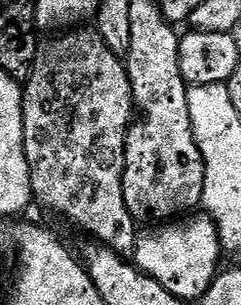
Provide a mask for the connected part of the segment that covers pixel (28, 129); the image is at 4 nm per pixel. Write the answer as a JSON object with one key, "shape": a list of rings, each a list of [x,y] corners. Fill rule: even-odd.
{"shape":[[[74,27],[69,31],[59,32],[57,35],[50,35],[47,39],[39,40],[38,50],[34,56],[34,62],[30,65],[30,72],[24,81],[22,91],[22,126],[24,127],[24,155],[28,159],[30,168],[30,192],[46,209],[59,213],[66,221],[71,221],[78,229],[83,229],[88,236],[94,237],[95,242],[101,243],[105,248],[111,249],[119,255],[133,254],[138,240],[139,230],[136,222],[129,214],[128,206],[124,201],[124,171],[125,171],[125,143],[129,134],[130,126],[136,117],[136,106],[130,80],[126,74],[126,67],[123,58],[117,57],[104,43],[97,28],[82,29],[86,27]]]}

